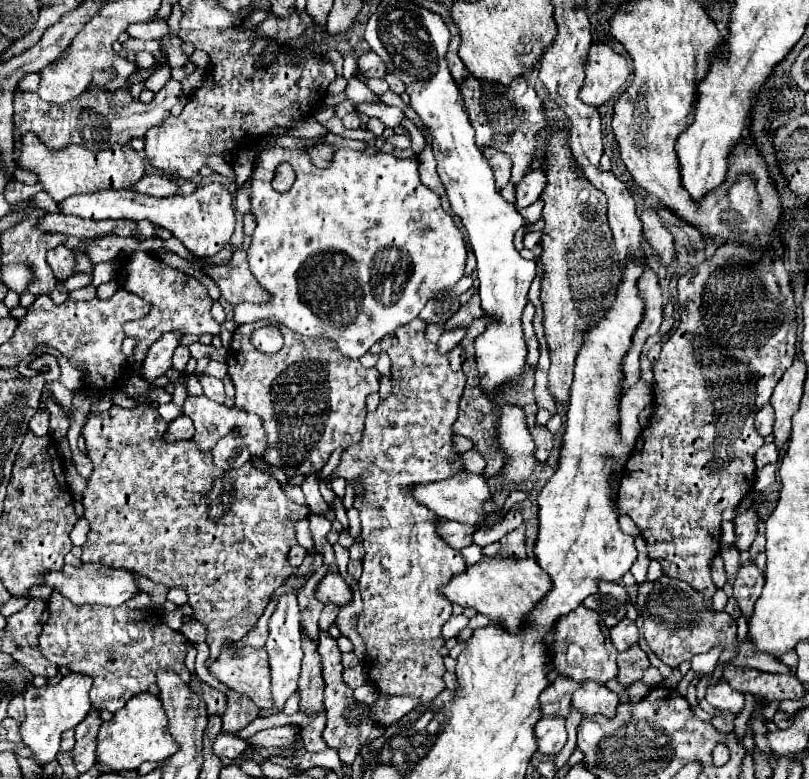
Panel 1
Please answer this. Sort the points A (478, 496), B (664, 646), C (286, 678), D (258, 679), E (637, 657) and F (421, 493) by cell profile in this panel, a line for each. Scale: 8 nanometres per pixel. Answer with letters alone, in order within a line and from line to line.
A F
B
C
D
E

